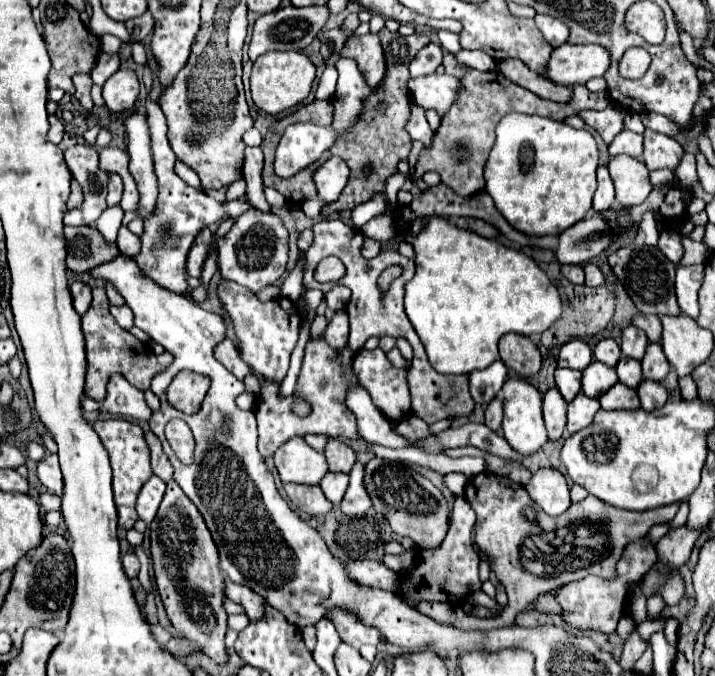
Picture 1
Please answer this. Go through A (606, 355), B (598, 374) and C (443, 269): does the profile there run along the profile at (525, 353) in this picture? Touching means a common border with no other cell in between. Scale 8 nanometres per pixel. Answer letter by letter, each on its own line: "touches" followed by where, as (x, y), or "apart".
A: apart
B: apart
C: touches (508, 333)

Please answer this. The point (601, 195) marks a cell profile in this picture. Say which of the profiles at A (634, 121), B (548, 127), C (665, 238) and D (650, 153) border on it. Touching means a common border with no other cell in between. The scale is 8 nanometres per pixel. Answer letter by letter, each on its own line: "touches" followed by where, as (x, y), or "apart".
A: apart
B: touches (596, 187)
C: apart
D: apart

